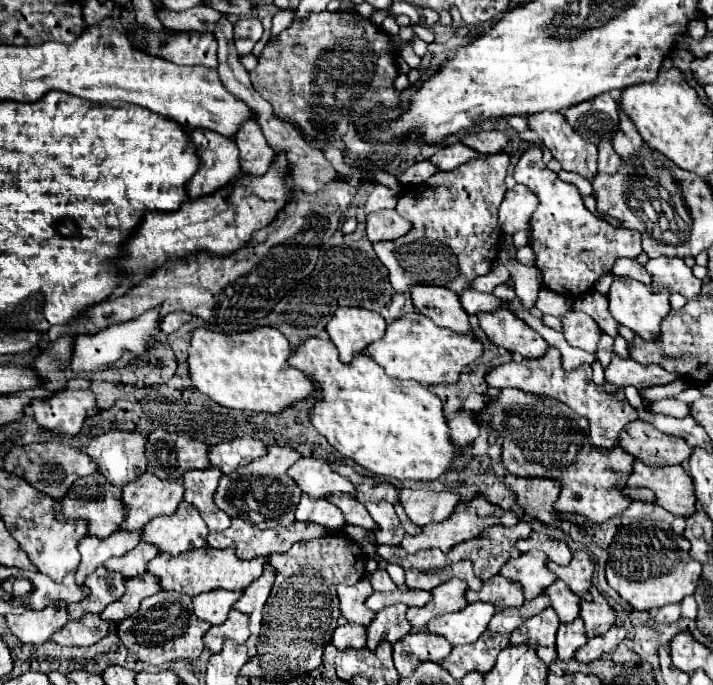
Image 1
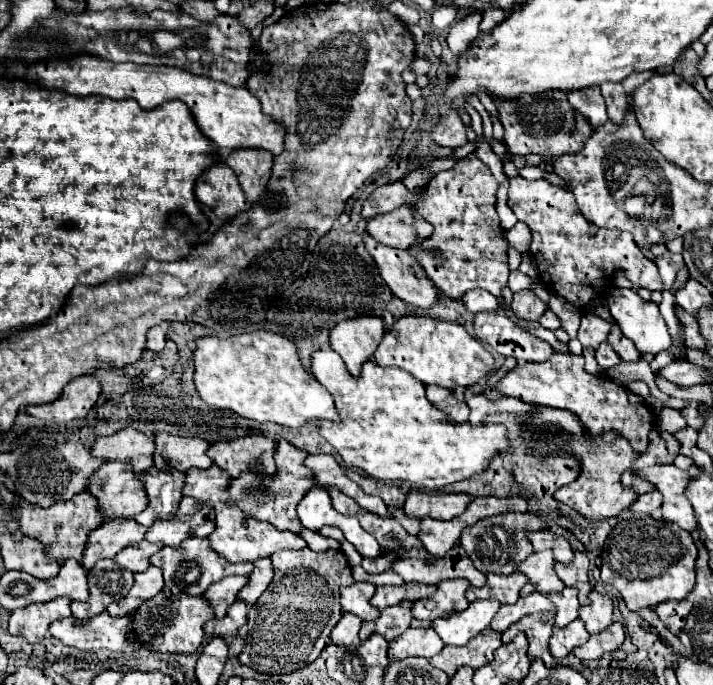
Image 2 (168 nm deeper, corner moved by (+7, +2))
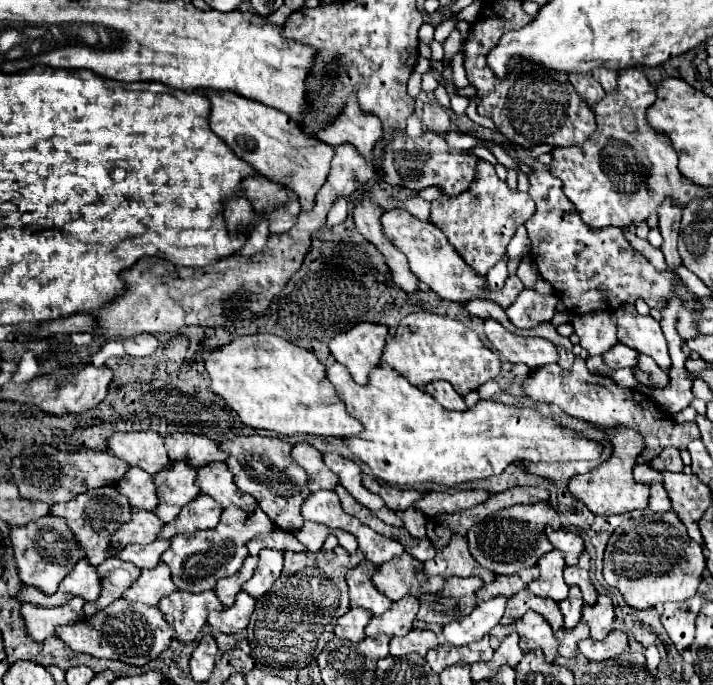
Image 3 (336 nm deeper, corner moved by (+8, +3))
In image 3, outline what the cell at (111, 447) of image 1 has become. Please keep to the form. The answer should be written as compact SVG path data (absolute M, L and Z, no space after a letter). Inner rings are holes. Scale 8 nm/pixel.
M116 432L108 438L108 450L148 474L156 474L170 464L164 438L158 432Z

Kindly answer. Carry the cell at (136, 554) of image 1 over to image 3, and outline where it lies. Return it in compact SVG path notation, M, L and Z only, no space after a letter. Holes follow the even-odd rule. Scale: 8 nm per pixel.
M154 540L152 544L130 544L126 546L122 552L118 552L118 556L126 562L136 564L138 568L154 568L160 562L160 554L170 546L168 540Z

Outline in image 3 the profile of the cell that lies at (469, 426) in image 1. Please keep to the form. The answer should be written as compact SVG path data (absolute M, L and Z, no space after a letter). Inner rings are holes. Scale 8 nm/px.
M446 382L428 384L424 390L426 390L428 394L432 394L434 400L438 400L438 402L440 402L444 408L448 408L448 410L466 410L466 408L468 408L466 402L464 402L464 398L462 398L450 384L446 384Z

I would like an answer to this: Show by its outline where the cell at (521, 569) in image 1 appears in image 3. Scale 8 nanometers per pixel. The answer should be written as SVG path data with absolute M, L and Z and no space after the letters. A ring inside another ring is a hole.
M552 550L542 556L536 566L540 570L540 576L528 584L528 590L538 596L552 598L556 602L564 600L568 596L568 584L562 578L564 556L558 550Z

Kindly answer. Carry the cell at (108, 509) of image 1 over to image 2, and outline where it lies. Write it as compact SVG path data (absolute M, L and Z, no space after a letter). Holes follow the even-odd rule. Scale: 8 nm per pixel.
M103 463L89 479L87 491L99 501L105 519L135 517L147 507L147 493L127 463Z

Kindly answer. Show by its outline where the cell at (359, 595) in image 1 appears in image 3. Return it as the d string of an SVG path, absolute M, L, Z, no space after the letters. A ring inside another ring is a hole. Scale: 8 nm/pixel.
M360 562L354 570L350 570L346 574L346 582L348 582L348 590L350 590L350 602L370 610L374 616L376 614L384 614L390 608L390 600L386 600L372 584L370 580L370 572L372 572L372 564L368 562Z

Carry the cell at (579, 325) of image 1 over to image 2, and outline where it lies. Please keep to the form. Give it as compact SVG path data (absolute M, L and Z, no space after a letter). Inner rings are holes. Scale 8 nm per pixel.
M585 313L581 317L581 327L579 327L577 339L581 341L583 347L597 349L607 339L607 333L611 333L611 323L609 321L603 321L595 313Z

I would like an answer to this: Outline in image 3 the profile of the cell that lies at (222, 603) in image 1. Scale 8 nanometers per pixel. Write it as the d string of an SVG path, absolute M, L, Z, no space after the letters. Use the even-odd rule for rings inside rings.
M248 556L246 562L244 562L244 566L234 576L228 576L228 578L218 580L214 592L220 598L220 602L222 602L224 608L230 608L234 604L236 594L242 590L242 584L252 578L256 566L258 566L258 556Z

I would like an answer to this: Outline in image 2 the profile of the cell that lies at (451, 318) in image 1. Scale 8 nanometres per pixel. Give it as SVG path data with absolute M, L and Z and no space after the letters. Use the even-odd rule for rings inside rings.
M367 231L363 233L363 243L375 259L385 285L399 299L403 299L407 305L423 309L429 309L437 303L437 291L433 289L431 281L427 281L423 269L419 269L419 263L407 251L385 247L375 241Z

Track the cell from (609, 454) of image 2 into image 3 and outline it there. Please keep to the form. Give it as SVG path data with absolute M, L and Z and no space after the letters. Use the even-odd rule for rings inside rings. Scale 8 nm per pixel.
M618 426L618 428L600 428L604 436L612 442L612 454L608 460L604 460L600 466L592 469L592 472L584 475L576 475L568 482L568 490L572 496L582 500L586 508L596 516L612 516L612 514L624 514L632 510L644 510L648 506L648 484L638 484L632 478L632 468L636 464L636 456L642 452L642 436L638 436L634 430Z

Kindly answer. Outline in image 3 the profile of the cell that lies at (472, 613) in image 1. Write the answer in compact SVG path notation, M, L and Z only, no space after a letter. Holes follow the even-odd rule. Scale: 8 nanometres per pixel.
M496 596L488 602L476 604L474 610L462 620L446 624L442 628L442 638L454 646L466 646L474 640L480 640L504 616L504 606L506 606L504 596Z

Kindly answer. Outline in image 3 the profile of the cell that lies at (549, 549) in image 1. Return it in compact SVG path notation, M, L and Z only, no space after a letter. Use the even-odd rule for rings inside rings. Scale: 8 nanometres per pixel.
M546 528L544 530L550 544L560 550L564 554L564 560L568 566L574 566L578 562L578 556L580 552L584 550L584 542L578 534L572 534L572 532L562 532L562 530L552 530L552 528Z

